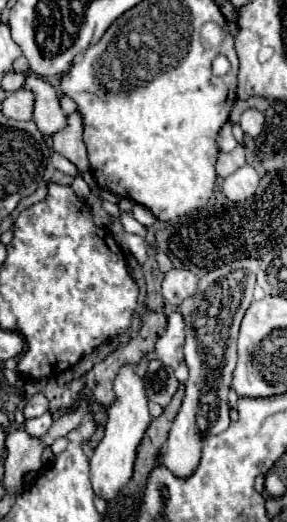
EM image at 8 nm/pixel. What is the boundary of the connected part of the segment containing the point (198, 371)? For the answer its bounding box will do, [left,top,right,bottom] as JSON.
[161,259,259,479]

